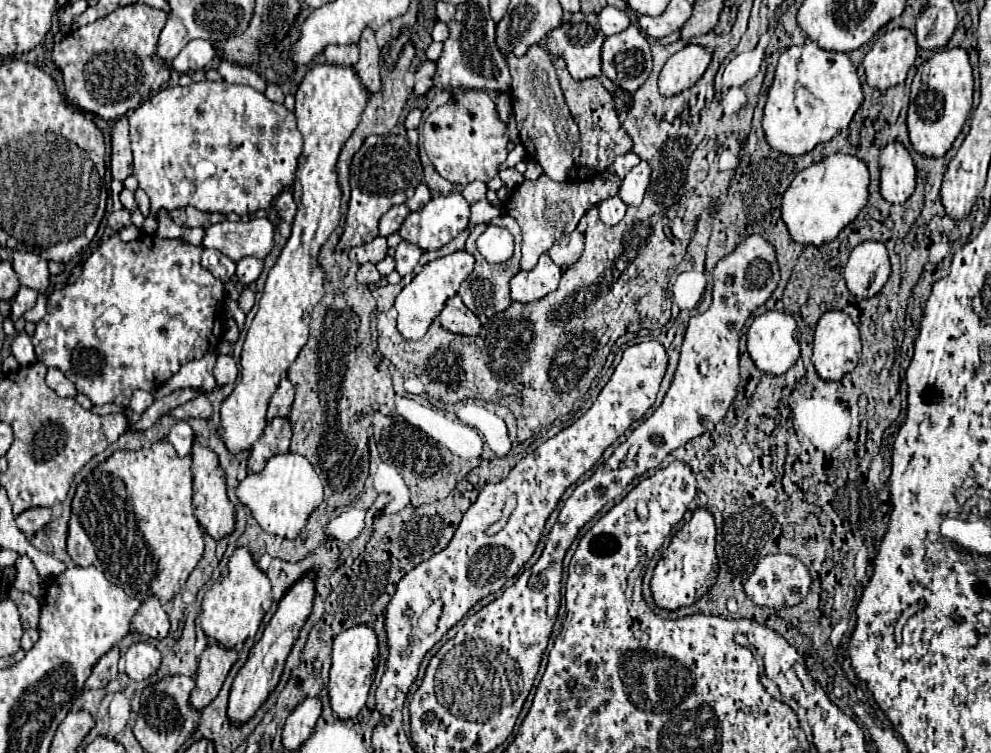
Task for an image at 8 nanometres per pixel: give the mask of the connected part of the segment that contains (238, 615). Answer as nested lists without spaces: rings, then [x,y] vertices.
[[[236,547],[228,559],[228,565],[222,569],[220,579],[206,591],[202,599],[200,625],[208,639],[228,649],[240,649],[248,637],[256,635],[264,619],[264,613],[270,609],[270,605],[272,593],[266,573],[260,571],[248,547]]]

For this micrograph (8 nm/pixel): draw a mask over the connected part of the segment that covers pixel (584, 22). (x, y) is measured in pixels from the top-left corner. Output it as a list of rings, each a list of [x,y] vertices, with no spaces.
[[[574,13],[572,19],[564,25],[560,25],[558,29],[554,29],[552,33],[548,33],[548,51],[554,55],[554,57],[564,57],[566,61],[566,67],[568,67],[568,73],[574,77],[574,79],[588,79],[588,77],[600,77],[602,71],[600,71],[600,49],[602,49],[602,43],[604,43],[604,35],[598,27],[598,17],[592,13],[592,15],[584,15],[584,13]]]

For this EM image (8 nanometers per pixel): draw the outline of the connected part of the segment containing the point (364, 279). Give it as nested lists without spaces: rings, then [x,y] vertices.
[[[364,263],[364,265],[360,265],[356,279],[364,285],[376,285],[380,281],[380,273],[374,263]]]

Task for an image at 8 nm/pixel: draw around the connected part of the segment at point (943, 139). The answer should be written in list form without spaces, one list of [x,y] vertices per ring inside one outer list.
[[[964,49],[936,51],[924,65],[918,67],[908,109],[908,135],[916,153],[924,157],[944,157],[960,135],[972,109],[972,65]]]

